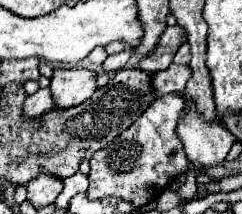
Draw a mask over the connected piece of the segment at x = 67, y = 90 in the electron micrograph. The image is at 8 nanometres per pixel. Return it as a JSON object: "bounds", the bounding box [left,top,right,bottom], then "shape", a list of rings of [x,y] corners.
{"bounds":[50,68,96,108],"shape":[[[56,68],[50,80],[56,108],[78,106],[96,90],[96,72],[86,68]]]}

